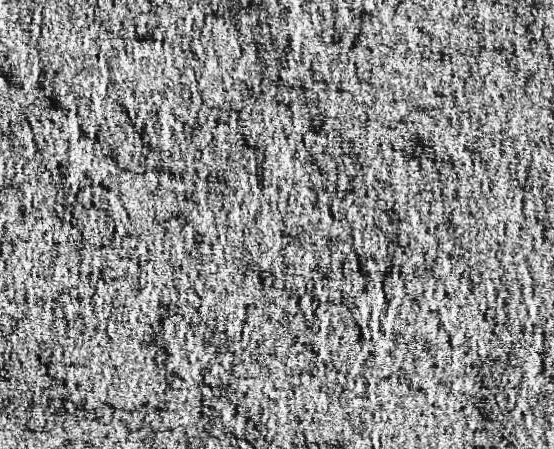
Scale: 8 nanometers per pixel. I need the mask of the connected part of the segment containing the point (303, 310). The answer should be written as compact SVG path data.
M306 294L299 300L298 315L302 316L304 320L310 320L310 318L316 314L316 310L318 310L320 304L321 302L319 299L310 294Z

